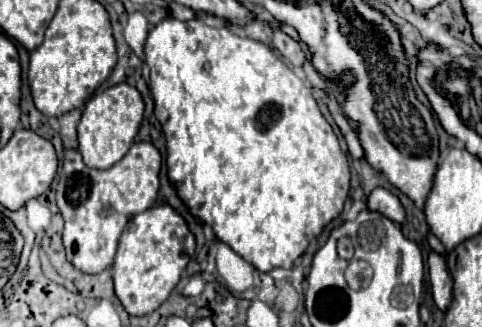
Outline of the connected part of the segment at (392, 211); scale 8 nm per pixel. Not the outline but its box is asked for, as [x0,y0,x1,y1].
[367,188,406,223]

